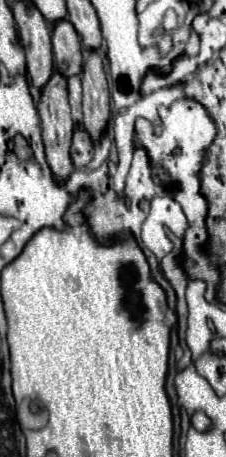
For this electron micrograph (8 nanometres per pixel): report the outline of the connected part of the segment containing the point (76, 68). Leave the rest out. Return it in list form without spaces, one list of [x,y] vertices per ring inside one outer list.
[[[61,18],[51,28],[51,42],[53,42],[53,62],[65,78],[73,74],[81,74],[83,70],[83,52],[81,42],[75,26]]]

